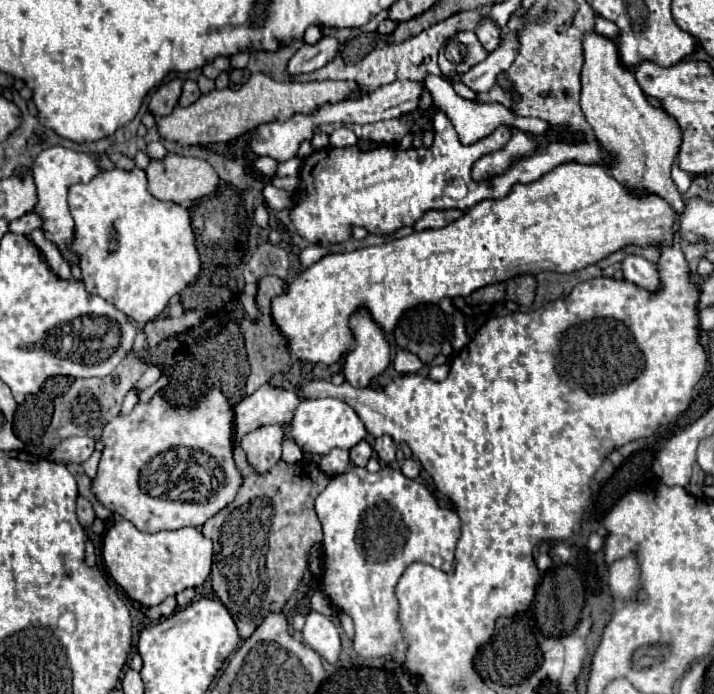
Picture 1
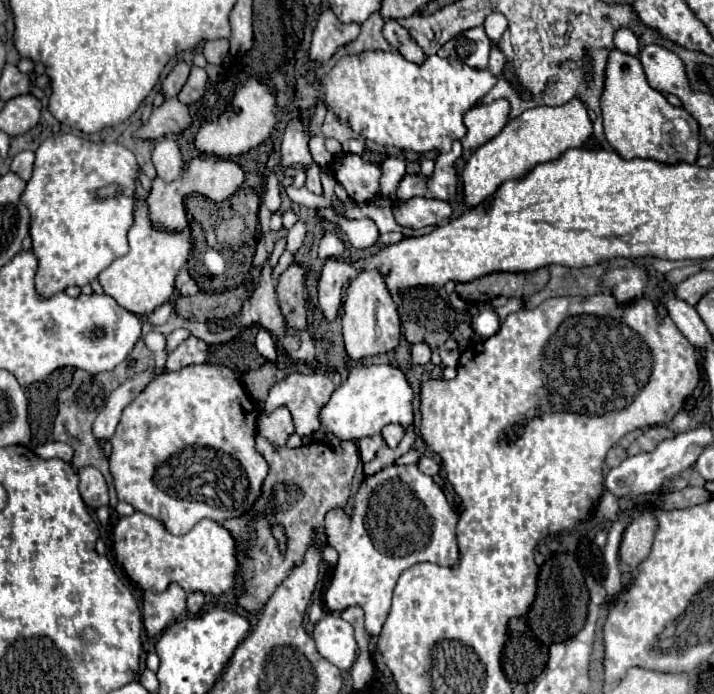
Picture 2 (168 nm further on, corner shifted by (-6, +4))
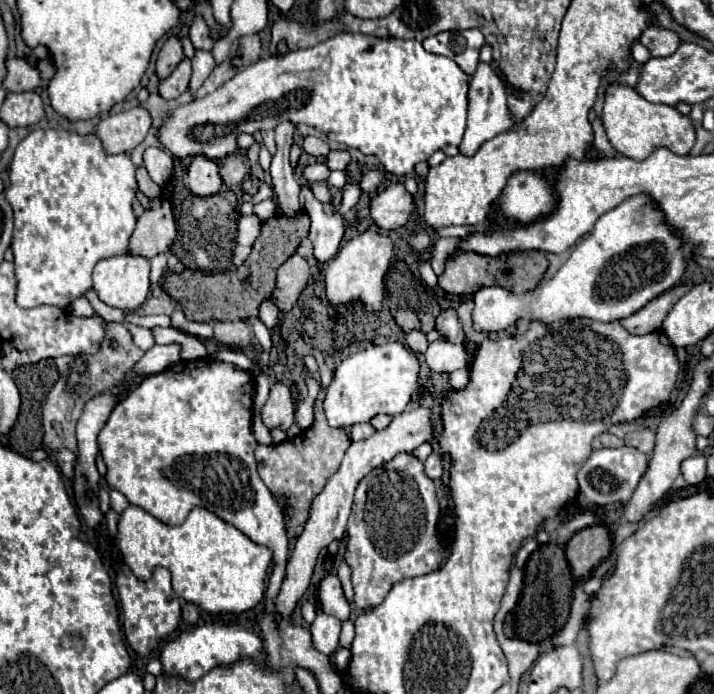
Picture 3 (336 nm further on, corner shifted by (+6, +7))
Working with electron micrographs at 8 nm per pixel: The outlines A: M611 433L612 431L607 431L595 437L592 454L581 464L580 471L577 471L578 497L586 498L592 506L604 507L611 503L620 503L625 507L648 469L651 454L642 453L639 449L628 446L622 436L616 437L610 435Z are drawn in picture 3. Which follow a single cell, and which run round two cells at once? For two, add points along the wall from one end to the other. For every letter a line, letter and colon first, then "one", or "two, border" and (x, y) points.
A: two, border (625, 444), (618, 447), (599, 447), (594, 449)

